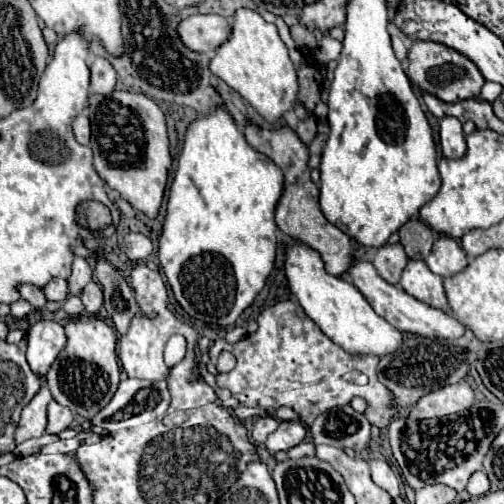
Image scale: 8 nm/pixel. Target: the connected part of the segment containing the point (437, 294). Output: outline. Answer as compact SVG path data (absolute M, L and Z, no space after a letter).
M409 260L399 284L413 298L451 314L445 288L443 288L443 278L435 276L423 260Z

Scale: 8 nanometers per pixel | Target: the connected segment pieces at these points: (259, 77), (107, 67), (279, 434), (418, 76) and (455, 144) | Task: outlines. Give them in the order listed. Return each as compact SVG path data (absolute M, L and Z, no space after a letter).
M239 8L233 16L229 38L215 50L209 64L211 72L237 90L267 122L275 122L285 110L295 106L297 70L289 58L287 46L277 34L275 24L267 24L259 12Z
M93 58L91 64L91 92L109 94L115 90L117 70L111 66L107 58Z
M295 420L279 422L279 428L273 434L269 434L269 438L265 440L265 448L271 454L275 454L279 450L289 450L289 448L301 444L305 434L307 434L307 430L301 422L295 422Z
M413 42L411 44L411 48L409 48L409 80L417 88L417 92L433 94L447 104L475 98L479 94L479 88L485 82L479 68L469 58L465 58L457 50L437 44L437 42Z
M445 116L439 120L439 138L441 138L441 150L445 158L459 158L465 152L463 144L463 130L461 122L453 116Z

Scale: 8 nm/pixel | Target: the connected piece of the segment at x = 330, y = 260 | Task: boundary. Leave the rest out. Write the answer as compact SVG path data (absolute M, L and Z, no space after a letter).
M247 124L245 140L255 150L269 156L283 170L285 188L283 188L283 194L281 194L277 210L275 210L275 222L277 222L279 230L293 236L293 240L299 240L299 242L311 246L313 250L317 250L325 262L325 270L329 274L341 276L351 266L351 260L353 260L351 238L345 232L341 232L335 224L327 222L319 210L319 188L311 182L309 168L307 168L309 148L299 140L295 130L291 130L289 126L269 130L269 128L259 128L255 124Z

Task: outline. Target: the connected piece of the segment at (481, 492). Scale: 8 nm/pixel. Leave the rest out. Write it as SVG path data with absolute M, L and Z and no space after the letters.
M483 470L475 472L471 478L469 478L469 484L467 484L467 492L473 496L473 498L479 498L479 496L485 496L489 492L489 480L487 480L487 474Z

